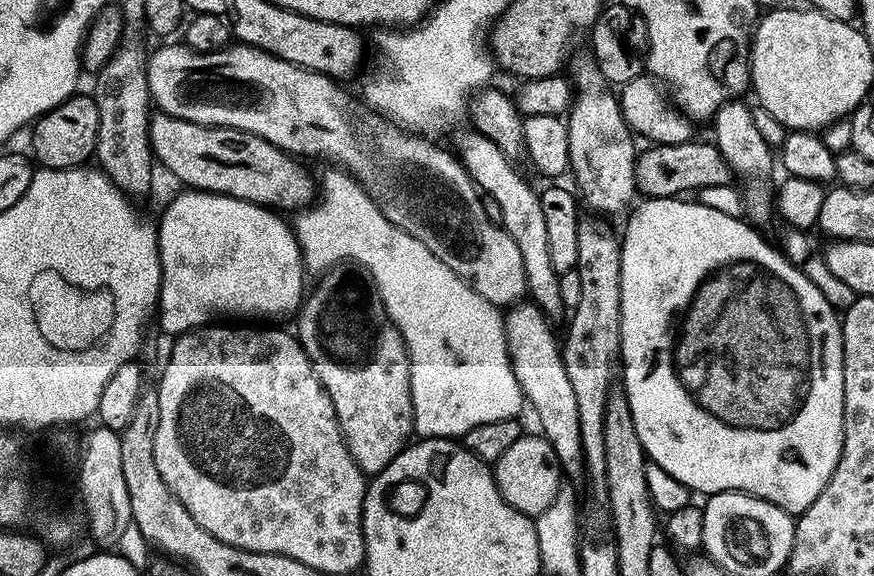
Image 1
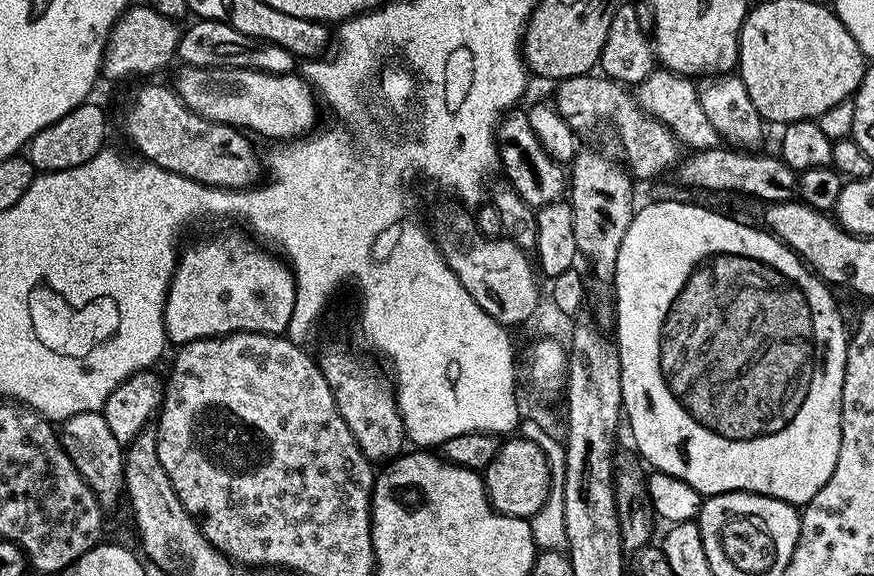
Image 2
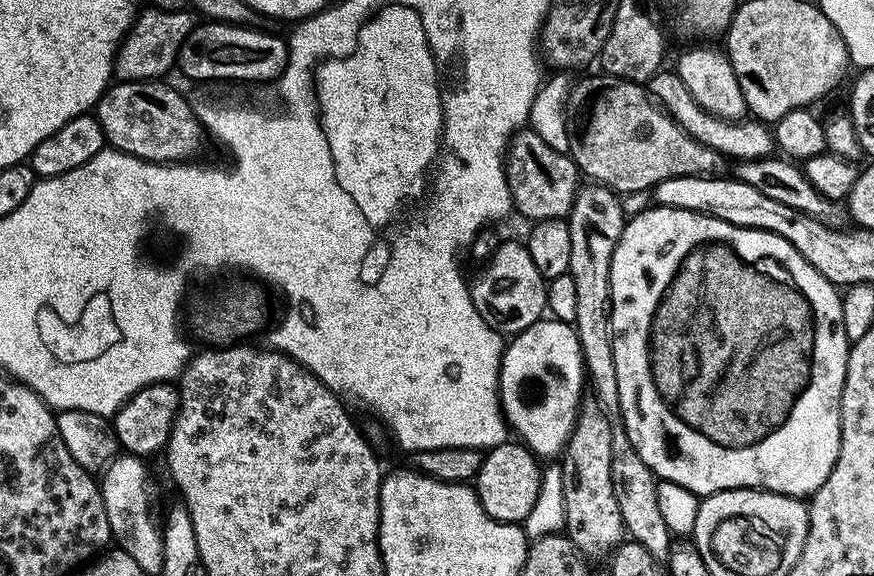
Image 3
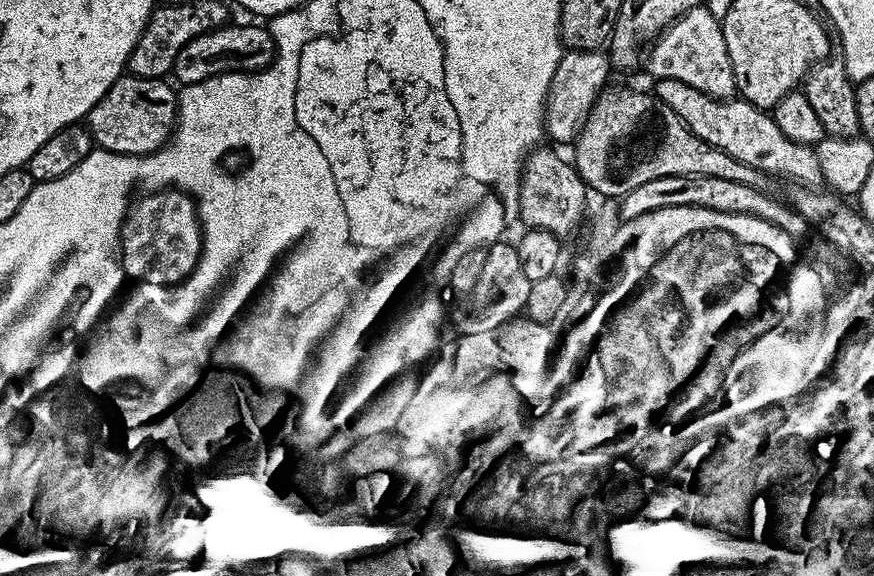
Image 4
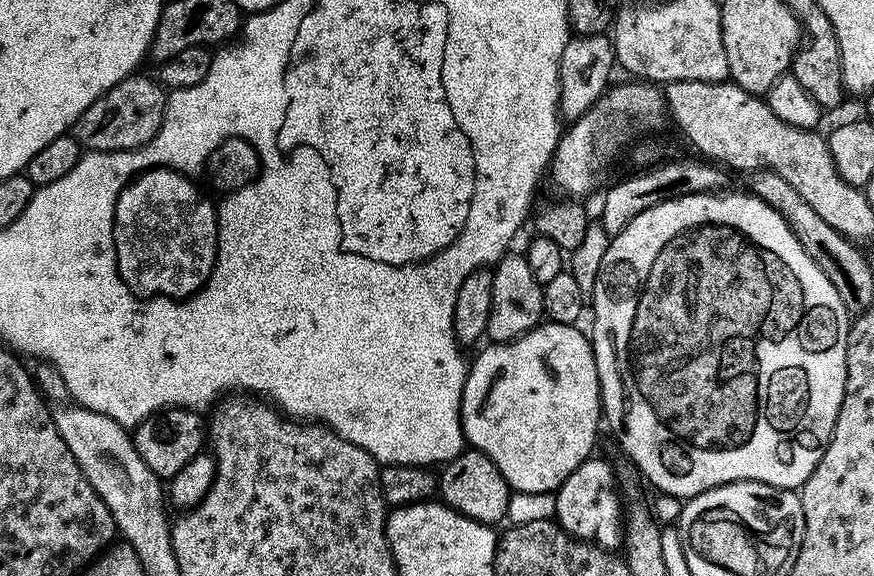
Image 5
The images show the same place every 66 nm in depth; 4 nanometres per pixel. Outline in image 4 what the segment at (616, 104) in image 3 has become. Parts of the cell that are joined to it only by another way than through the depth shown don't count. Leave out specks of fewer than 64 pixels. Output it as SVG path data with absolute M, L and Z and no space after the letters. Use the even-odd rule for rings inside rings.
M605 87L600 97L594 102L590 114L582 129L584 140L584 166L579 169L581 178L593 193L602 196L619 198L630 190L638 190L645 182L654 182L654 178L670 178L671 176L713 176L725 178L736 176L740 168L736 168L736 160L730 158L722 150L710 146L710 142L702 142L698 134L694 134L662 101L639 92L636 88ZM648 132L648 148L628 148L639 136Z

